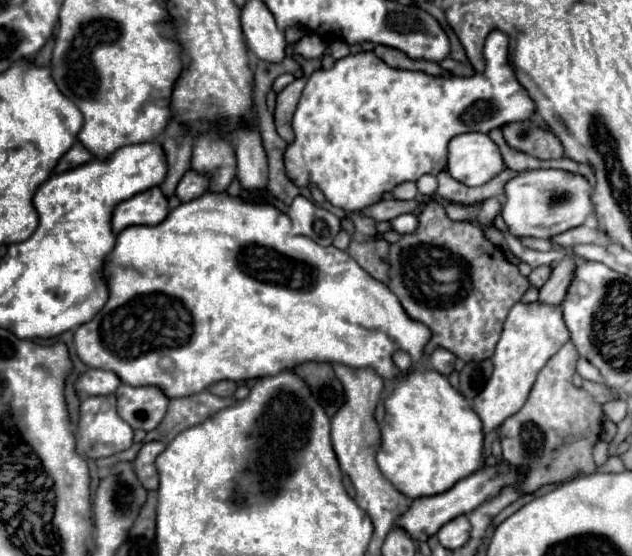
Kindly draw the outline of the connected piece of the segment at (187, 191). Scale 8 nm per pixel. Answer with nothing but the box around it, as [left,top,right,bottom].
[177,169,209,201]

